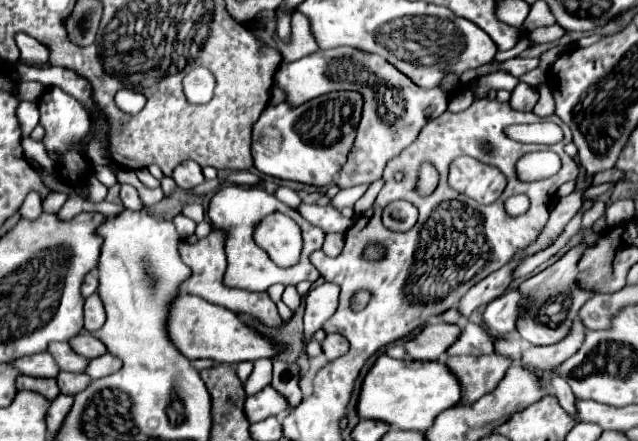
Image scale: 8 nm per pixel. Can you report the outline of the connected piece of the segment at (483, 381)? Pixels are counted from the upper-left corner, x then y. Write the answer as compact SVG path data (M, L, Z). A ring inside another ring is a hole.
M490 354L490 356L448 356L444 364L460 382L462 400L458 402L458 406L460 404L468 406L480 400L482 396L490 394L512 362L498 354Z

